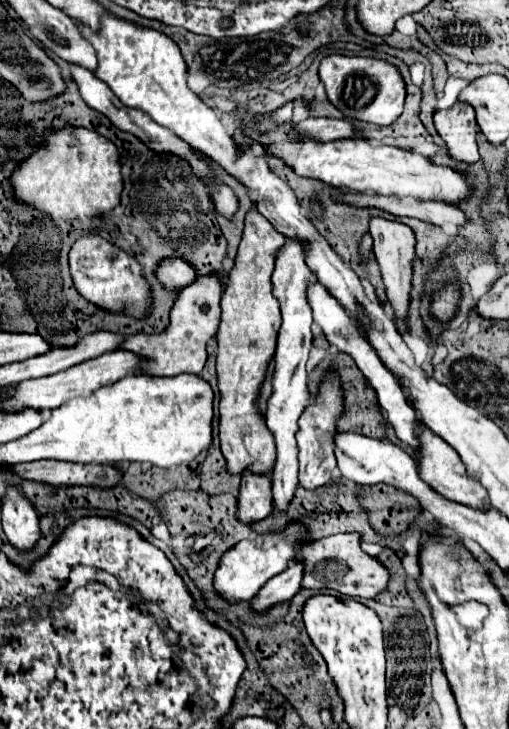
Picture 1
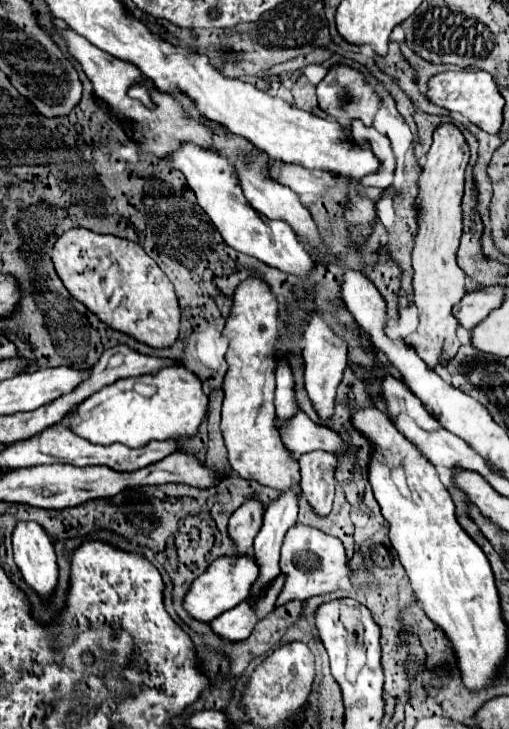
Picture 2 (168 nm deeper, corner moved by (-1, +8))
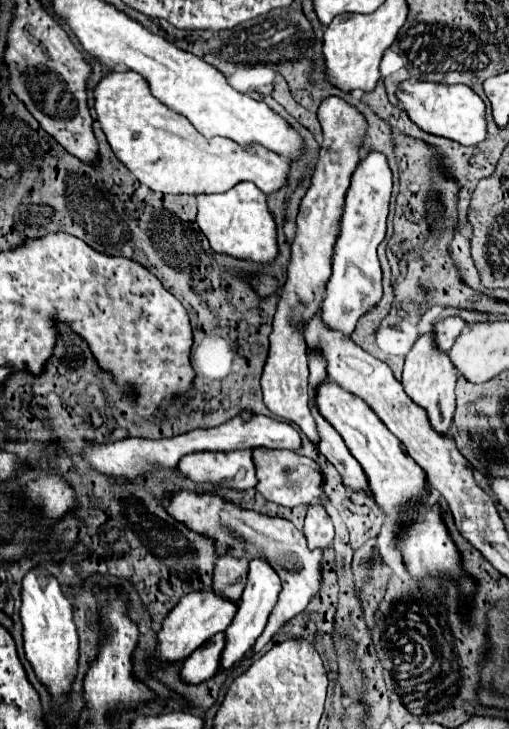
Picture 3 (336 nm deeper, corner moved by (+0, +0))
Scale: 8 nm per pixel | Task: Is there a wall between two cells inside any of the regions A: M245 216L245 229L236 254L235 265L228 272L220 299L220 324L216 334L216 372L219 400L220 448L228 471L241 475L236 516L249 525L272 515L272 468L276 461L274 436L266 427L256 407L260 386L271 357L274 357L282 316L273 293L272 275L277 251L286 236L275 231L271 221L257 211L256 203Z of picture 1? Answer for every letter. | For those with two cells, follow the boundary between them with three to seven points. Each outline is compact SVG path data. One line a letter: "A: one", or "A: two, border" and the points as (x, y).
A: two, border (271, 471), (255, 472), (246, 469), (241, 475)

